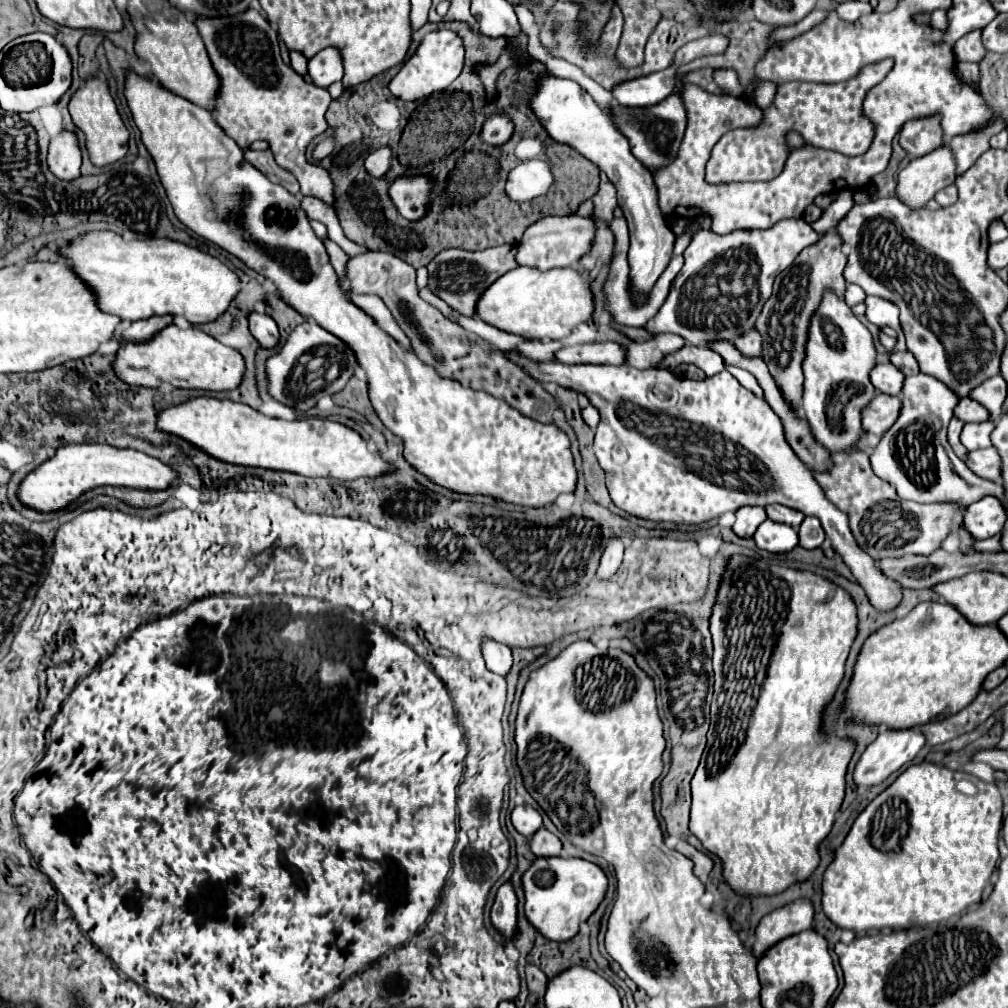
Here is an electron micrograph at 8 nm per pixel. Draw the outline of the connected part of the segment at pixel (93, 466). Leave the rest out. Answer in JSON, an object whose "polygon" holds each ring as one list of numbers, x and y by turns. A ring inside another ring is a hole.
{"polygon":[[82,443,82,445,64,445,58,447,56,453,46,459,42,465,38,465,32,473,28,473,20,487,18,487,18,501,24,507,42,511,42,513,54,513,70,507,82,493,94,489,94,487,128,487,128,489,142,489,142,491,164,491,176,481,178,473,146,455,134,449,116,449,110,445,98,445,98,443]]}

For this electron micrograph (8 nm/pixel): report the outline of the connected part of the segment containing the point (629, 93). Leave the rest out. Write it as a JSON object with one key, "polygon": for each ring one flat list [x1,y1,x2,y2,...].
{"polygon":[[675,67,628,79,612,87,612,95,620,105,648,107,666,99,674,89]]}

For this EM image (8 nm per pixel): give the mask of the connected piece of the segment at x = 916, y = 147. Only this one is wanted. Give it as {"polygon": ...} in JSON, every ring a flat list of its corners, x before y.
{"polygon":[[940,115,910,119,900,131,900,145,910,157,922,157,940,149,944,145]]}

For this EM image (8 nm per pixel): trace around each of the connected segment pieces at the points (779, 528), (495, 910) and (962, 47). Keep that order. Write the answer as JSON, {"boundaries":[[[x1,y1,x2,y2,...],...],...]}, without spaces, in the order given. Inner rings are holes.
{"boundaries":[[[766,519,754,533,758,549,780,555,790,553,798,545,798,531,794,527,784,527,782,523,772,523]],[[508,881,500,885,496,901,492,905,492,923,506,939,512,939,512,935,516,935,516,905,518,897,514,893,512,883]],[[972,31,972,33,964,35,964,39,958,39,954,43,954,55,956,55,956,61,980,63,986,55,986,47,982,45,980,31]]]}

